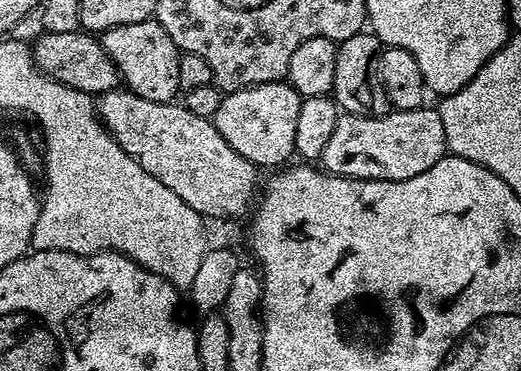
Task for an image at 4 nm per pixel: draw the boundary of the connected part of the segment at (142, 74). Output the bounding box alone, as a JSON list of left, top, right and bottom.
[102,18,182,103]

